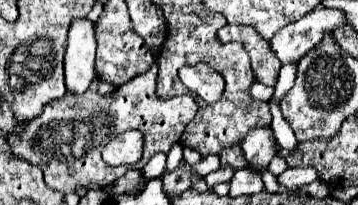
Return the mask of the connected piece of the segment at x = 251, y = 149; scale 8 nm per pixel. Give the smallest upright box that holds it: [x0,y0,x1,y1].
[242,128,274,174]

